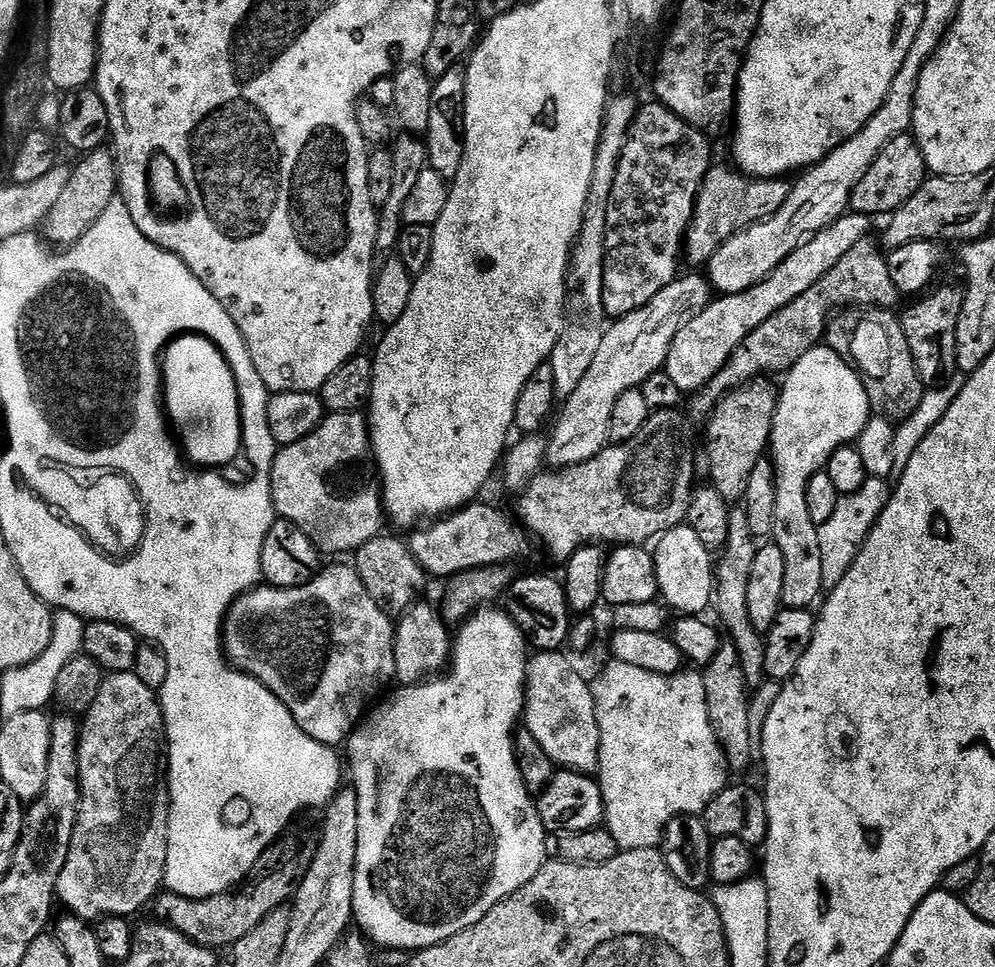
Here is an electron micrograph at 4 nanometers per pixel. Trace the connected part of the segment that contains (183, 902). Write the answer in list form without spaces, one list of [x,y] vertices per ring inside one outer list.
[[[289,831],[269,846],[259,866],[252,869],[251,876],[243,884],[222,894],[193,898],[179,896],[170,891],[157,895],[154,901],[155,919],[178,930],[195,944],[213,950],[231,949],[237,944],[266,914],[276,908],[283,908],[296,895],[296,888],[304,881],[305,874],[310,870],[310,862],[314,860],[318,836],[315,831]]]

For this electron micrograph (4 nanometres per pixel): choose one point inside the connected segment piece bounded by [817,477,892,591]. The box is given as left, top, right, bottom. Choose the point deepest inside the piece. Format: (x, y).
(840, 538)

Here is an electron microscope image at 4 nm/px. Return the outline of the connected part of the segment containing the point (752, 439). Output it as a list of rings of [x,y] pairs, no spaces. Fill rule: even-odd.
[[[755,380],[743,388],[733,390],[716,404],[718,406],[708,424],[706,460],[712,478],[710,484],[728,504],[743,499],[749,486],[750,474],[765,455],[771,441],[778,390],[766,382]]]

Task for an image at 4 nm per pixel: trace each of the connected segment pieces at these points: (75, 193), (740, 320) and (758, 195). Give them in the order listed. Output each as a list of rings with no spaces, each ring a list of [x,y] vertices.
[[[108,150],[89,152],[83,157],[80,165],[71,171],[66,182],[66,190],[54,202],[46,221],[47,239],[56,246],[71,246],[79,242],[104,217],[106,206],[118,196],[118,165],[115,155]]]
[[[849,210],[826,230],[798,246],[798,250],[794,250],[794,254],[786,258],[786,262],[779,264],[765,280],[758,282],[750,290],[713,299],[708,308],[702,310],[702,314],[690,318],[690,322],[686,322],[682,330],[678,330],[670,346],[666,368],[673,384],[684,392],[698,390],[704,385],[707,387],[752,331],[821,281],[858,242],[870,236],[871,228],[871,222],[862,213]]]
[[[735,167],[709,168],[700,195],[696,197],[696,210],[688,227],[684,241],[683,255],[692,264],[707,265],[708,260],[734,234],[746,230],[763,220],[769,220],[778,210],[782,210],[782,202],[792,192],[792,184],[787,179],[760,180],[756,176],[747,176]]]

